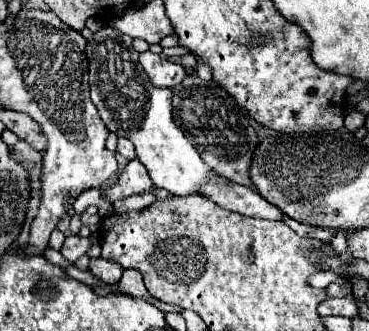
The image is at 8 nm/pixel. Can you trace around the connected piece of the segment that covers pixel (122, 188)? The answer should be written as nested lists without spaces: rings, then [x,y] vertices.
[[[135,158],[135,160],[131,160],[131,162],[123,168],[123,172],[121,172],[119,178],[117,178],[117,182],[115,182],[113,186],[109,186],[109,188],[103,190],[103,198],[109,200],[111,204],[115,204],[115,202],[121,200],[121,198],[127,198],[127,196],[131,196],[131,194],[141,194],[141,192],[145,192],[145,190],[153,190],[153,192],[157,194],[157,200],[169,198],[169,192],[159,190],[159,188],[153,186],[153,182],[151,182],[149,176],[147,176],[145,166]]]

